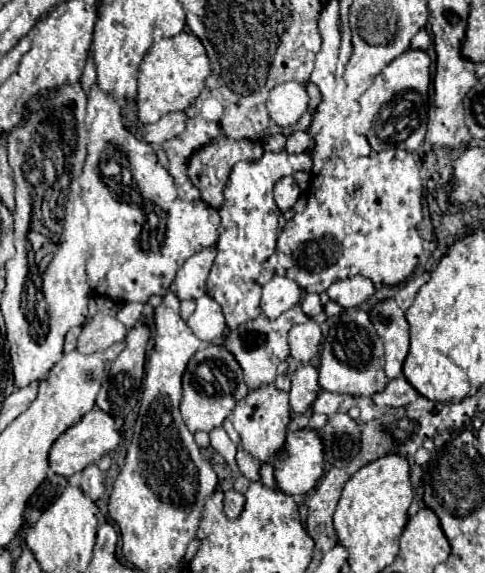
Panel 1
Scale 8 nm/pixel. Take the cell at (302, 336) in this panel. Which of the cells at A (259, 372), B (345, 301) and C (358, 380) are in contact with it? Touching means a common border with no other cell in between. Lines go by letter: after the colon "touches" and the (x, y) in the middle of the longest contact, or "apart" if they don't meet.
A: touches (287, 333)
B: apart
C: touches (319, 345)

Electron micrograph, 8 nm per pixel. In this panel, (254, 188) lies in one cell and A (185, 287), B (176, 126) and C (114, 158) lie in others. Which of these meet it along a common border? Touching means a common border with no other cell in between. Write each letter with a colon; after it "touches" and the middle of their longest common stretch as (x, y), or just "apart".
A: touches (209, 268)
B: apart
C: touches (217, 227)

